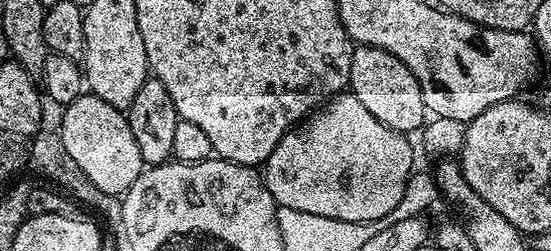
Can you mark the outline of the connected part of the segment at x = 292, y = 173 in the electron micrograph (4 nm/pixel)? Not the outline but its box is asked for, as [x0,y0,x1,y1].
[263,92,415,222]

